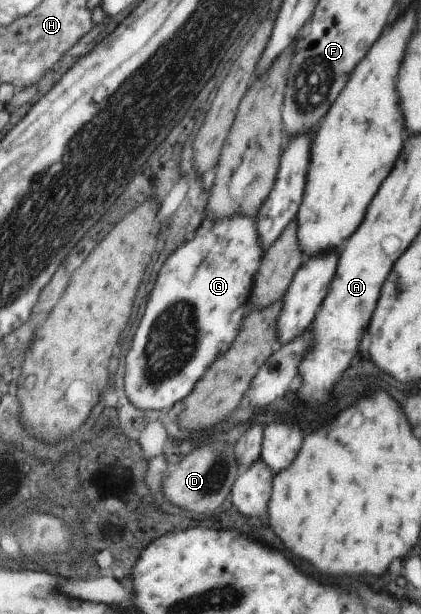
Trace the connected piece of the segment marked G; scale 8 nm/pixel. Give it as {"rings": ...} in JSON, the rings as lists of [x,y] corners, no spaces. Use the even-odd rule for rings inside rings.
{"rings":[[[251,217],[215,219],[167,257],[157,274],[155,287],[149,293],[147,307],[125,359],[124,387],[128,400],[135,407],[148,414],[159,413],[159,409],[163,409],[164,415],[177,401],[188,397],[193,385],[209,366],[232,346],[243,329],[241,321],[244,321],[245,305],[251,295],[255,273],[263,265],[261,257],[263,249],[259,243],[259,233],[255,219]]]}

